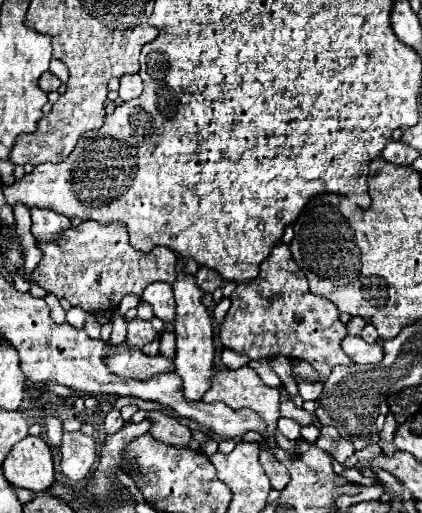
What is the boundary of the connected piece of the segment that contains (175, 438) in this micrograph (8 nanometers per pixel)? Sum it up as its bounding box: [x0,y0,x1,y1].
[148,411,192,447]

